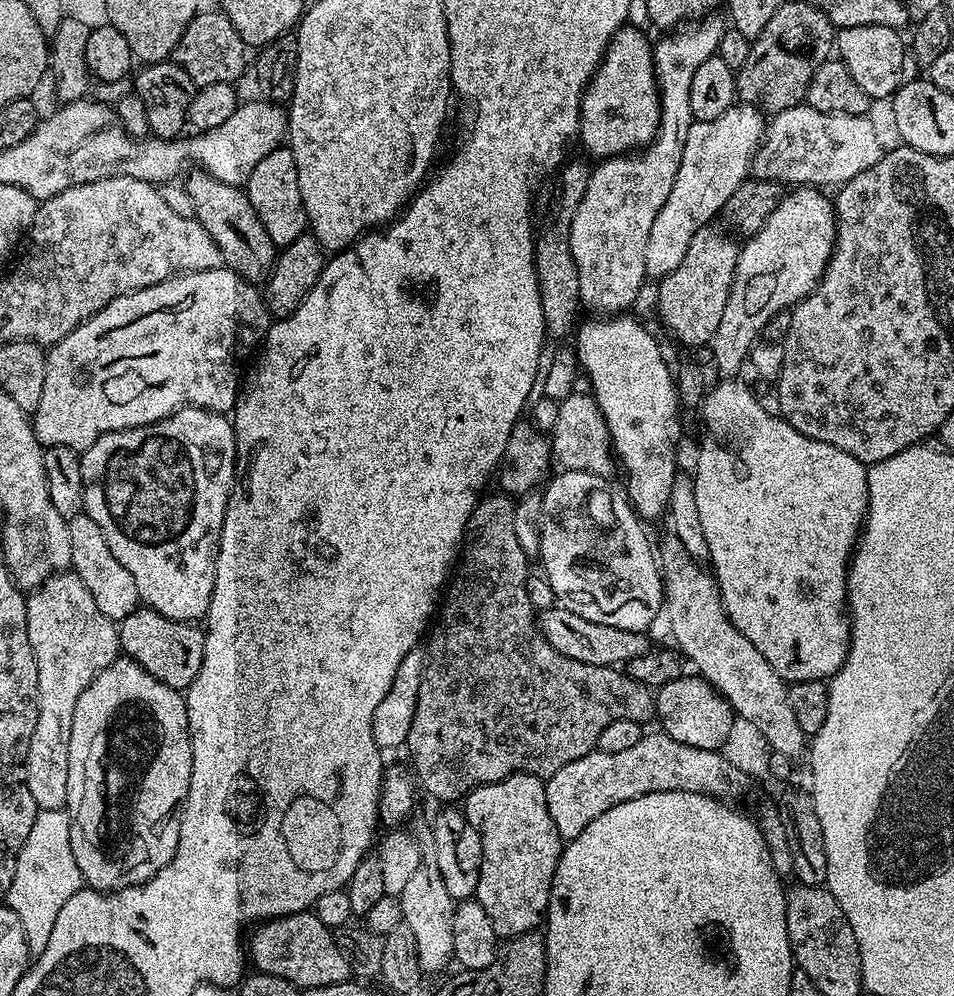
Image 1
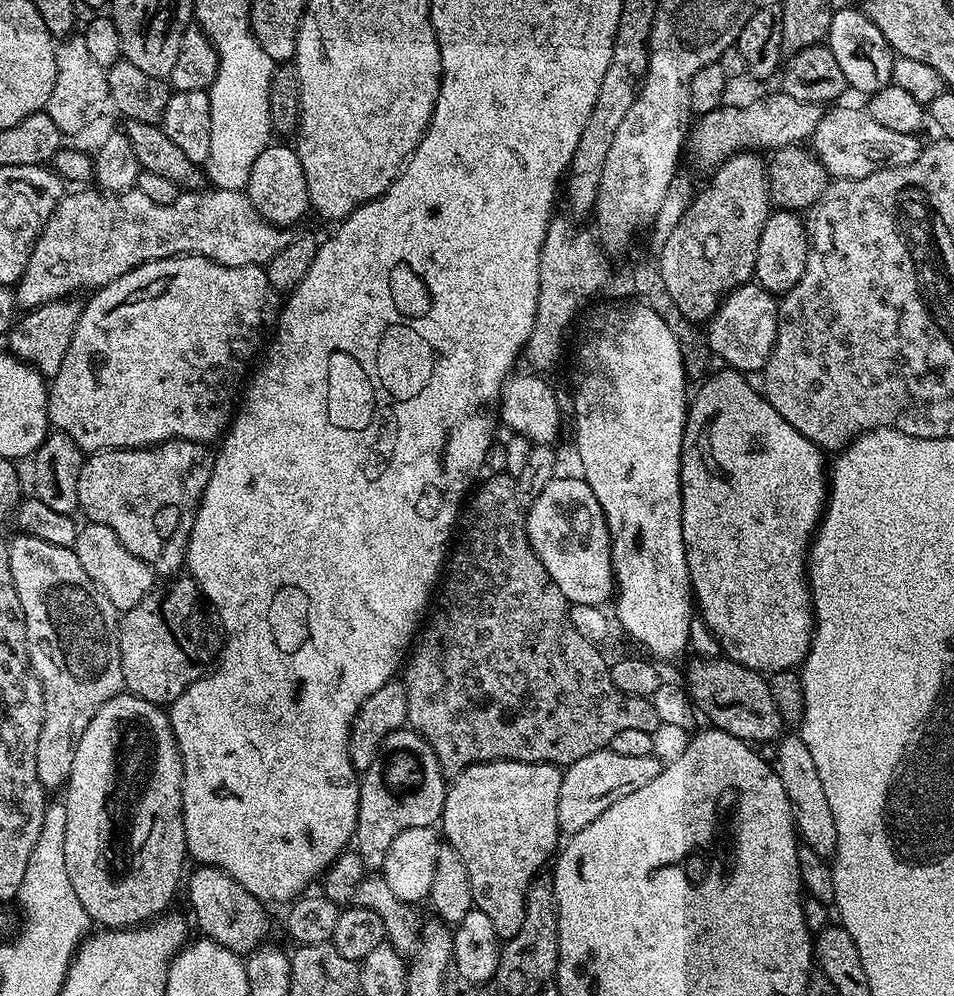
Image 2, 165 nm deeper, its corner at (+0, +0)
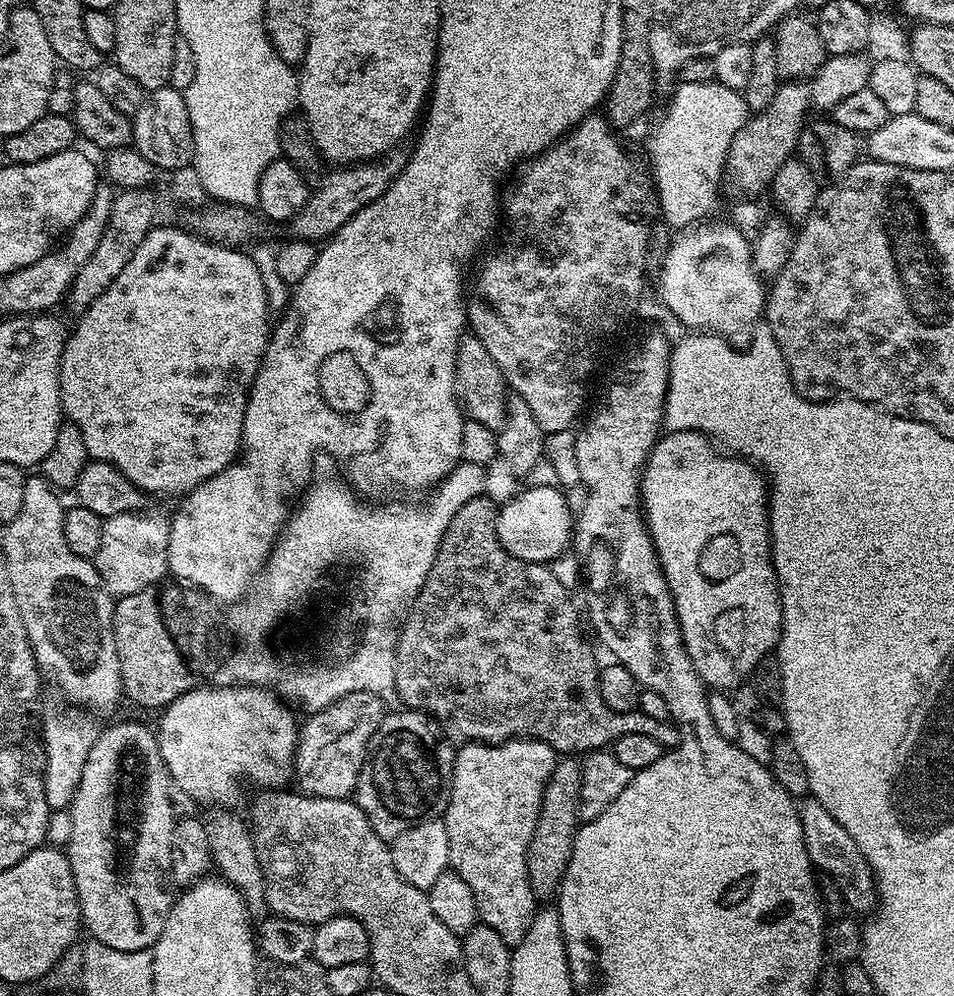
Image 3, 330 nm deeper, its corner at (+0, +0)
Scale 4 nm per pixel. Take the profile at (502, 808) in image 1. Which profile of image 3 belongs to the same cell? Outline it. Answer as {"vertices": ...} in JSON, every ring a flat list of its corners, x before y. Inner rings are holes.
{"vertices":[[527,738,508,740,504,744,469,742,457,747,454,752,454,759,452,761,452,789,450,790,450,798,448,799,448,808,444,811,442,817,446,826,446,838,448,839,448,863,451,871,456,872,462,878,462,882,466,882,466,886,470,886,470,891,474,893,477,917,479,917,483,924,490,926,490,930,495,930,498,938,502,938,502,942,506,942,509,946,515,946,518,942,522,942,522,938,526,938,526,930,530,930,530,922,534,922,538,911,538,901,536,895,532,893,532,887,530,886,526,858,528,857,530,838,534,834,534,826,538,822,538,814,540,813,542,798,544,797,544,787,554,770,557,759,558,753,545,740,530,740]]}

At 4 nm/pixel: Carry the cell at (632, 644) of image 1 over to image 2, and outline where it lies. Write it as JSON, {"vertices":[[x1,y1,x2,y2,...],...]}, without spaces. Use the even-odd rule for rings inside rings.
{"vertices":[[727,658,690,660,683,683,693,708,703,719,705,716,709,720,713,729,734,734,734,738,755,742,757,745,767,740,779,741,786,723,779,716,768,680,761,673]]}

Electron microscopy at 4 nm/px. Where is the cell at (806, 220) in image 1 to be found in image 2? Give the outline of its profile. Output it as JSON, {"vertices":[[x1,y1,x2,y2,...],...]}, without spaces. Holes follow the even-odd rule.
{"vertices":[[728,366,725,372,713,371,701,383,701,388,695,389,688,406,688,421,684,427,682,442,682,458,680,459,680,493,682,494,682,534,688,559,688,576,692,580,692,594,698,615,712,631,714,638,720,643,721,653,727,659,738,662,747,668,753,668,761,674,771,674,778,671,795,669,803,665,808,647,812,645,812,629,814,613,812,611,812,591,808,588,806,575,806,557,809,547,816,535,821,516,824,515,824,505,828,498,829,481,826,479,825,453,810,438,798,434,774,406,748,385,749,377,743,372,737,372,735,367]]}

